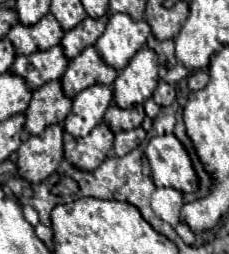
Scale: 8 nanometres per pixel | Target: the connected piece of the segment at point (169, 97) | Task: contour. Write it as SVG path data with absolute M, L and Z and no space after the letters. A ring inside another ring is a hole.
M161 80L159 86L157 86L157 90L153 92L153 100L155 100L159 106L169 106L169 104L173 104L173 100L175 100L175 88Z

